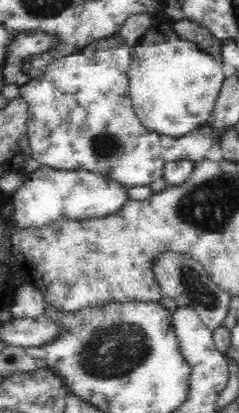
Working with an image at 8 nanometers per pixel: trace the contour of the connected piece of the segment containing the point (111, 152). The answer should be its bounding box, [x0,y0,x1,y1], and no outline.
[18,36,213,187]

